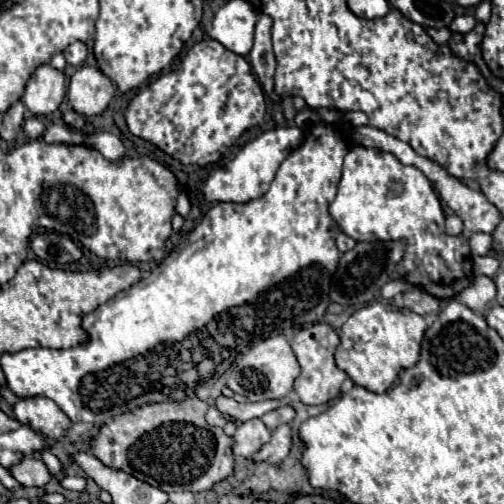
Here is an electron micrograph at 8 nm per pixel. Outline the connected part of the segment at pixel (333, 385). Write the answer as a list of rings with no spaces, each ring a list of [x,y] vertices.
[[[313,324],[309,328],[301,328],[295,334],[291,348],[301,366],[301,374],[295,380],[295,392],[299,394],[303,404],[325,404],[339,396],[341,384],[347,378],[347,374],[341,368],[337,368],[335,358],[333,358],[337,350],[337,342],[339,342],[339,336],[329,324]]]

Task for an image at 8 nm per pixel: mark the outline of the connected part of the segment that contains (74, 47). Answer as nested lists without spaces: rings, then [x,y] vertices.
[[[73,42],[71,46],[65,48],[63,56],[65,56],[67,64],[71,64],[71,66],[77,68],[77,66],[81,66],[81,64],[85,62],[85,58],[87,58],[87,46],[85,46],[83,42]]]

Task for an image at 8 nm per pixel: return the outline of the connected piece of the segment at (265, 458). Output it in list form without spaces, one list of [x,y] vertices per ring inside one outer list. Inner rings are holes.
[[[285,424],[285,426],[279,426],[277,430],[273,430],[271,440],[265,446],[261,446],[261,450],[257,454],[253,454],[251,462],[277,464],[289,454],[289,448],[291,448],[291,428]]]

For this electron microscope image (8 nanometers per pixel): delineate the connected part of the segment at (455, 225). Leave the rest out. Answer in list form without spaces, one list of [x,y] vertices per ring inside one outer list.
[[[449,214],[449,216],[447,216],[445,228],[447,228],[447,234],[451,234],[451,236],[463,234],[463,222],[461,222],[461,218],[457,218],[455,214]]]

